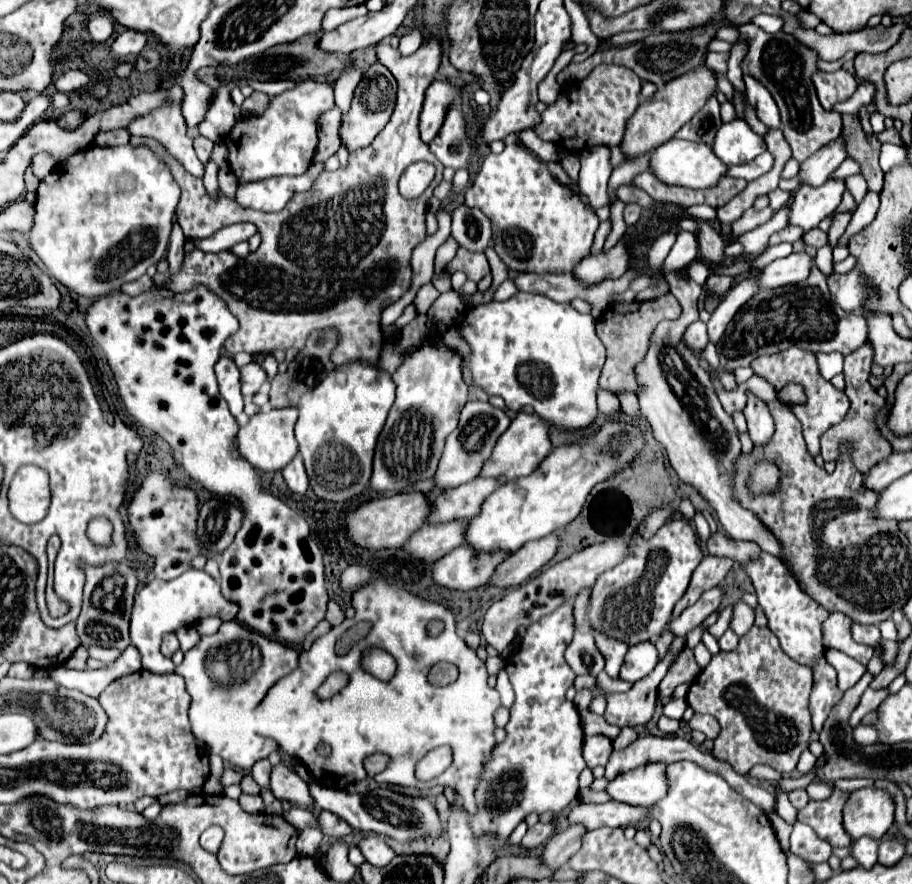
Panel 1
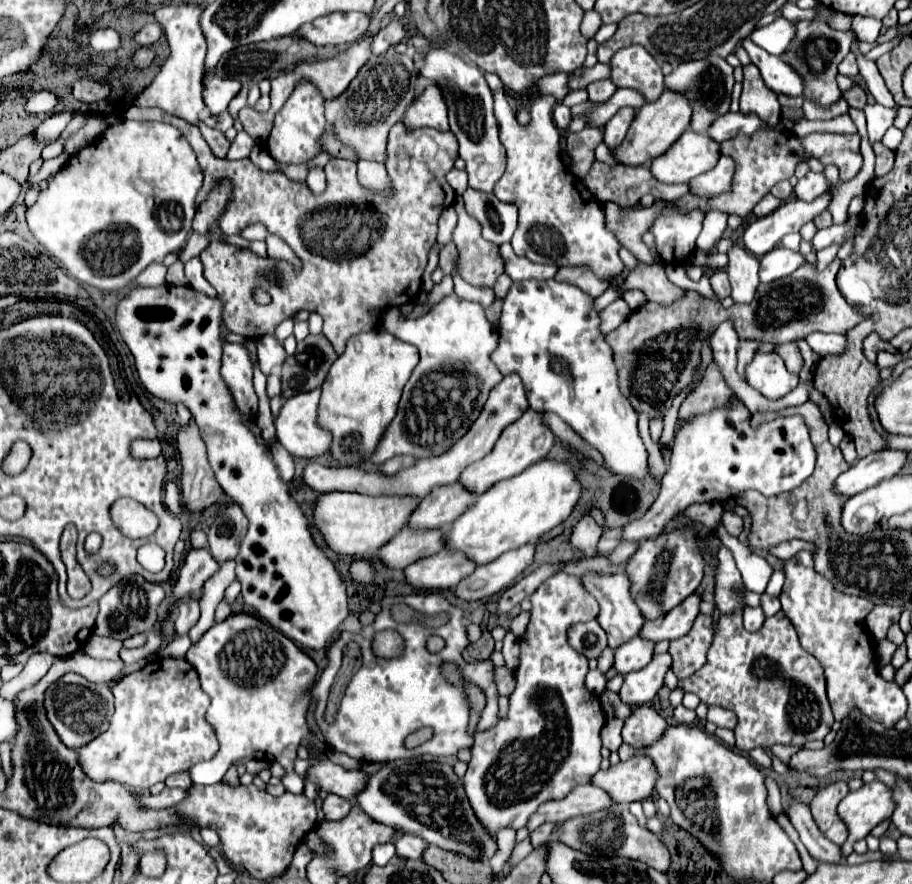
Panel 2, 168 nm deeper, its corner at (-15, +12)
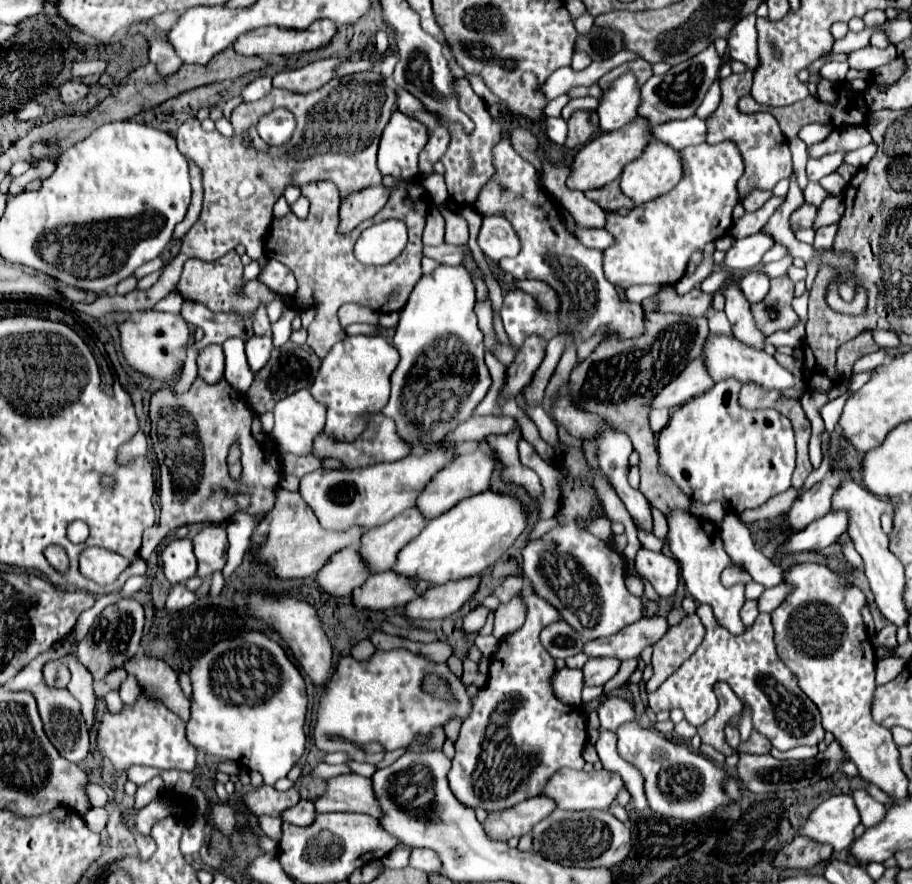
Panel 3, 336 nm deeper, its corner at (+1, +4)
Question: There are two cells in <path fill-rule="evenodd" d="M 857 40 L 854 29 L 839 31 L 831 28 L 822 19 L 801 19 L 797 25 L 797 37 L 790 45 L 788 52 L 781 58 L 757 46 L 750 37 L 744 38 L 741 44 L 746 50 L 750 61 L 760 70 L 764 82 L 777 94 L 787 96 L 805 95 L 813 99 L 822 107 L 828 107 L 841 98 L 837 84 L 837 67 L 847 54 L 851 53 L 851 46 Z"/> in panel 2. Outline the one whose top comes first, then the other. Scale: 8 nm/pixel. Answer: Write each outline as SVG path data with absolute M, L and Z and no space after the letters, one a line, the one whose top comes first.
M801 19L797 25L797 37L785 52L782 59L785 63L791 63L794 70L805 81L804 95L813 99L822 107L828 107L841 98L841 92L837 84L837 67L842 63L847 54L851 53L851 46L857 40L857 32L854 29L839 31L831 28L822 19Z
M750 37L744 38L741 44L750 61L760 70L764 82L777 94L800 96L805 91L805 81L794 70L791 63L785 63L780 56L775 56L757 46Z

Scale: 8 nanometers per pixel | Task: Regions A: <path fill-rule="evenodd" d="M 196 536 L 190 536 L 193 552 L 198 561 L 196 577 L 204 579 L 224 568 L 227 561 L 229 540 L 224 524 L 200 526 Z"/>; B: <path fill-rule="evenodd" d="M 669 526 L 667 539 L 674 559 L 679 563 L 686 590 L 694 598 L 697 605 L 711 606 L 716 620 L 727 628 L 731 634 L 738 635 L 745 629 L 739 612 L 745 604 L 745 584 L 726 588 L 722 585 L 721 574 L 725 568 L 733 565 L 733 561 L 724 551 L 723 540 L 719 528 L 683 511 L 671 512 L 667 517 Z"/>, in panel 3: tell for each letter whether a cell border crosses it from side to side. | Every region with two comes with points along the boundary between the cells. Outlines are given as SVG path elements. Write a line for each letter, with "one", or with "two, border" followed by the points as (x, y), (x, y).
A: one
B: one

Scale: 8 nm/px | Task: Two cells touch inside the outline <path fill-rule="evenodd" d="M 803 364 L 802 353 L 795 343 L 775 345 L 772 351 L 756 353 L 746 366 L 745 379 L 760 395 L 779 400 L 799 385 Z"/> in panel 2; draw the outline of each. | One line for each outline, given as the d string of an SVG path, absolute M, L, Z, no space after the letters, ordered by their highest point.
M795 343L775 345L775 351L780 355L791 374L799 375L803 368L804 359Z
M775 349L767 353L756 353L746 366L745 379L760 395L774 401L799 385L799 375L788 371Z

